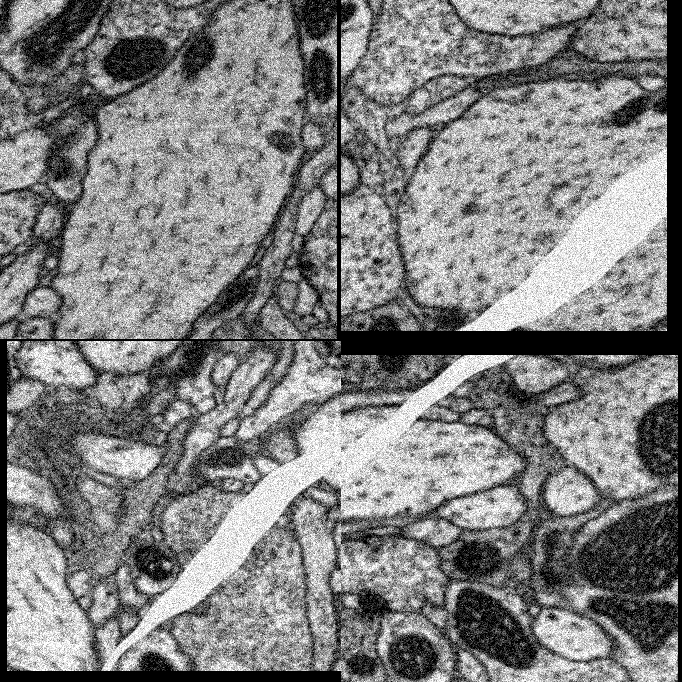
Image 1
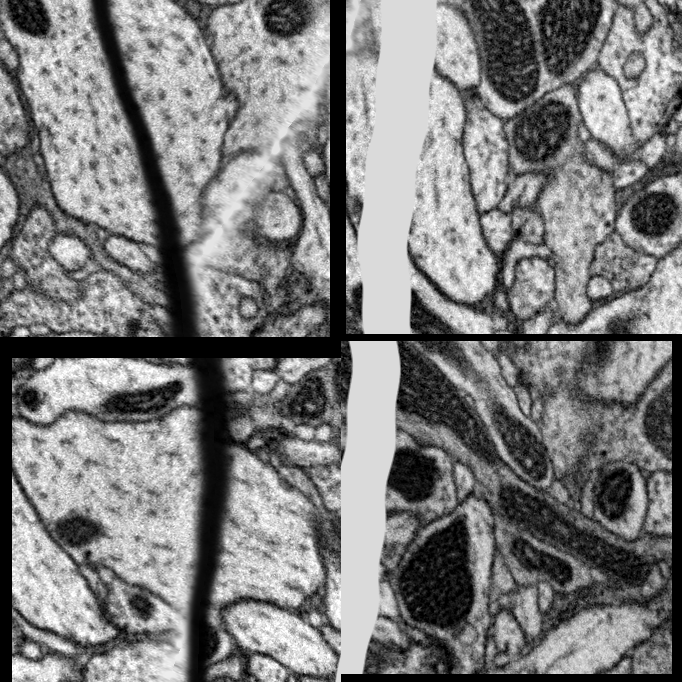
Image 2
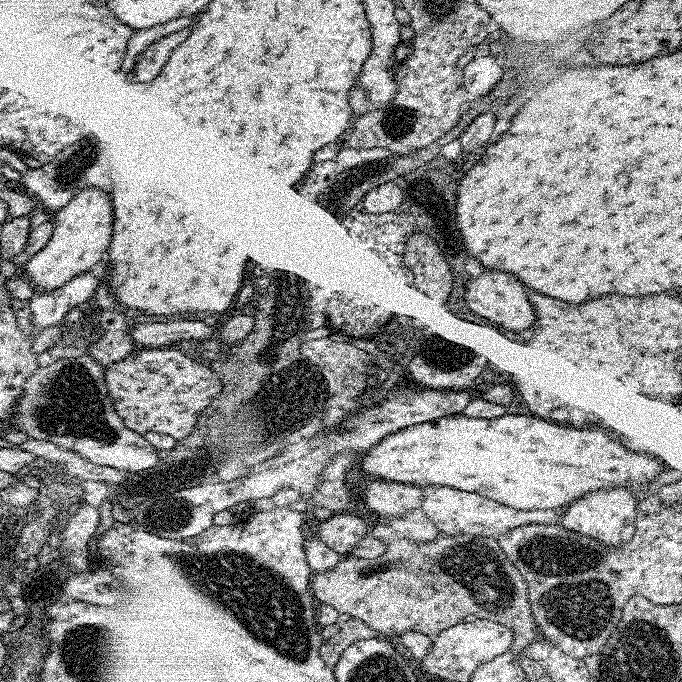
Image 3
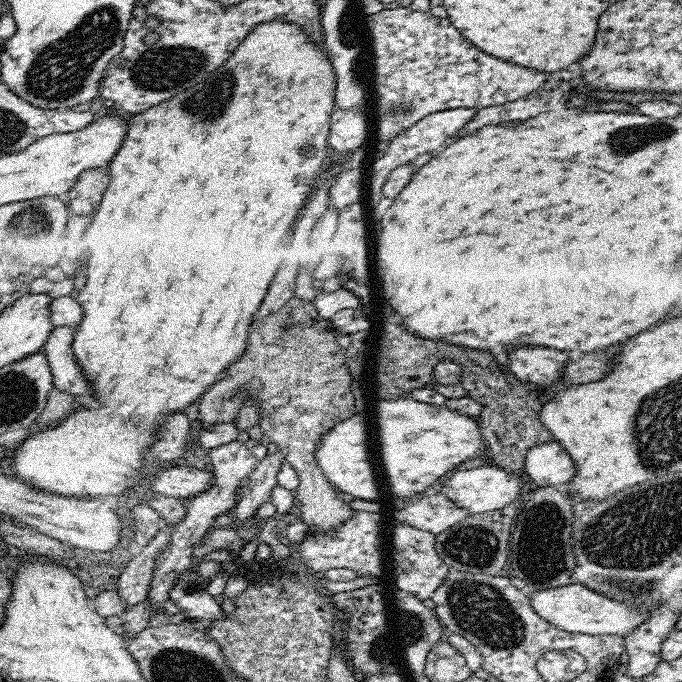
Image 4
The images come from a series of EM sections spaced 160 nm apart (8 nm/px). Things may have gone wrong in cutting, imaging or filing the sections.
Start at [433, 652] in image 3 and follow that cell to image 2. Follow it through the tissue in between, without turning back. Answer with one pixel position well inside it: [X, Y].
[600, 102]

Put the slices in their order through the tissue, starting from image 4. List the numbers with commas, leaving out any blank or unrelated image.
4, 1, 2, 3

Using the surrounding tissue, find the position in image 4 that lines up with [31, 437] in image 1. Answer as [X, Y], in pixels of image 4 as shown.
[54, 461]

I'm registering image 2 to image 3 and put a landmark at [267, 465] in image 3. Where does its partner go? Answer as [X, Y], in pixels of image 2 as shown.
[462, 371]

